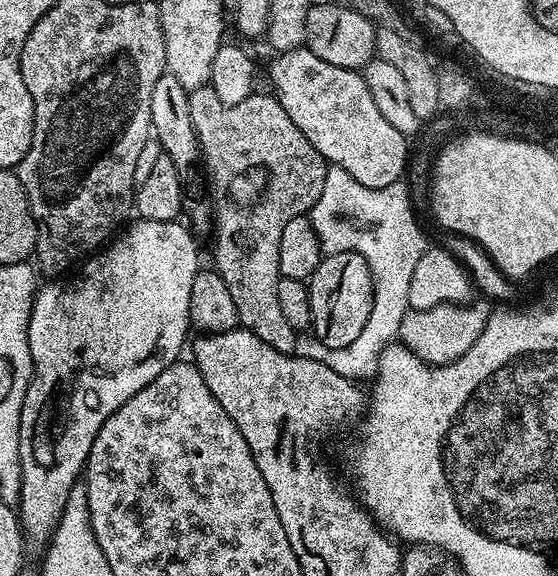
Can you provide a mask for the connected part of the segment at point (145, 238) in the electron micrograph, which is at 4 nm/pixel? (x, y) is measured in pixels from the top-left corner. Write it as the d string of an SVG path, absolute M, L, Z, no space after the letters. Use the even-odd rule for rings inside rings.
M136 218L134 222L135 224L131 228L128 226L114 242L104 246L98 253L92 254L82 264L82 267L84 266L83 272L68 287L62 287L59 283L47 283L44 287L42 284L35 292L35 300L31 306L31 316L29 317L29 329L27 330L32 372L21 405L21 425L19 426L21 489L19 490L19 502L17 504L19 524L23 526L26 542L30 546L32 543L35 547L39 545L41 547L50 540L51 534L59 523L61 513L65 509L65 501L70 497L72 488L80 482L81 476L84 474L89 449L93 449L93 441L104 421L117 409L121 409L121 405L125 405L125 401L129 401L129 397L133 397L133 393L145 389L145 385L149 385L149 381L153 381L153 377L157 377L157 373L161 373L169 364L176 362L182 356L179 354L183 351L183 342L186 341L187 331L189 332L191 327L189 293L193 290L193 277L197 277L197 273L201 269L199 247L195 244L194 237L191 236L193 234L192 228L186 222L174 219L149 221L140 218Z

